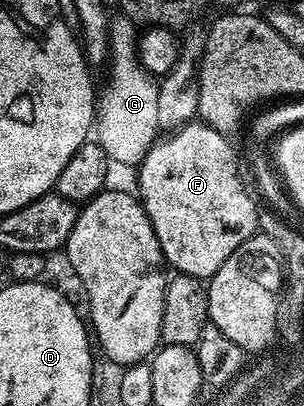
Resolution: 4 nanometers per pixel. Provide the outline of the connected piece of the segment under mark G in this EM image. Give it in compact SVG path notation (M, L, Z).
M118 16L118 19L115 17L111 21L109 64L108 82L104 88L102 86L97 99L94 138L106 152L109 161L134 168L144 160L160 132L158 128L158 92L157 81L151 73L146 71L139 60L137 27L125 16Z

